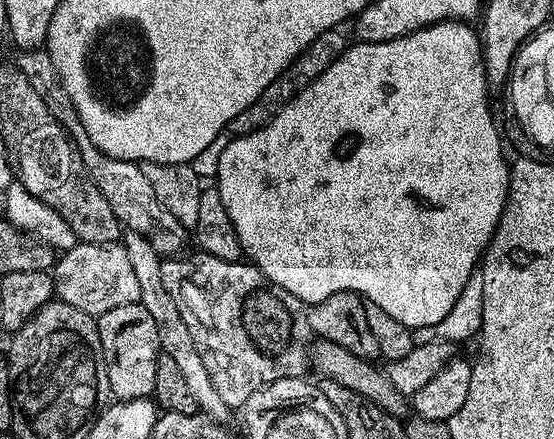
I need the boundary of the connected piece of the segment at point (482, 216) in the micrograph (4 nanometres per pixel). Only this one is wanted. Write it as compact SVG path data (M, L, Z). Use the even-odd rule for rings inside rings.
M444 20L387 42L353 42L350 45L338 60L331 61L302 92L295 93L290 100L288 97L266 124L254 127L254 132L238 140L230 139L229 145L219 155L215 187L219 198L223 198L223 210L227 210L231 226L235 226L242 253L272 284L278 284L283 290L295 294L306 305L318 304L336 292L356 292L368 303L387 310L387 314L391 314L395 322L403 322L403 326L414 330L434 328L443 322L443 318L447 318L451 306L459 302L463 286L474 279L509 200L511 164L508 159L505 161L505 152L501 149L501 132L489 109L491 85L485 76L481 37L472 23Z

